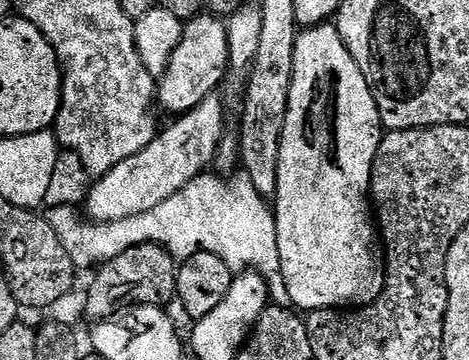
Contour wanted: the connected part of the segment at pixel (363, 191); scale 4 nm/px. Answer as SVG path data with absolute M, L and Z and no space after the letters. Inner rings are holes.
M323 23L301 30L296 39L294 51L294 70L292 71L292 87L288 95L288 115L282 132L280 143L280 167L278 168L278 198L272 201L276 235L280 247L280 267L284 275L284 287L290 296L289 304L295 310L313 311L316 309L340 309L343 307L361 307L372 304L384 291L386 286L386 270L380 256L380 237L376 232L376 221L372 216L372 198L370 196L370 176L376 159L376 151L384 136L384 126L380 119L380 111L376 107L376 99L360 71L360 67L352 59L348 47L338 34L337 24Z

